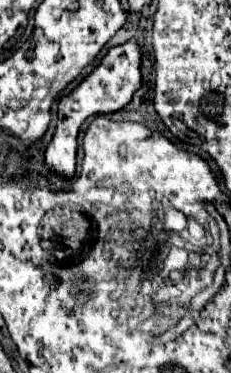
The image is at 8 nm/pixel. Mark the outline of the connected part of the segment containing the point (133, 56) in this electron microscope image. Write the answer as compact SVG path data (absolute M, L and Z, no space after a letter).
M131 39L123 45L109 49L101 65L77 89L73 89L59 101L57 129L45 151L45 161L49 169L59 175L73 177L76 172L77 133L81 123L91 115L121 111L133 99L139 87L141 87L141 45L135 39Z

